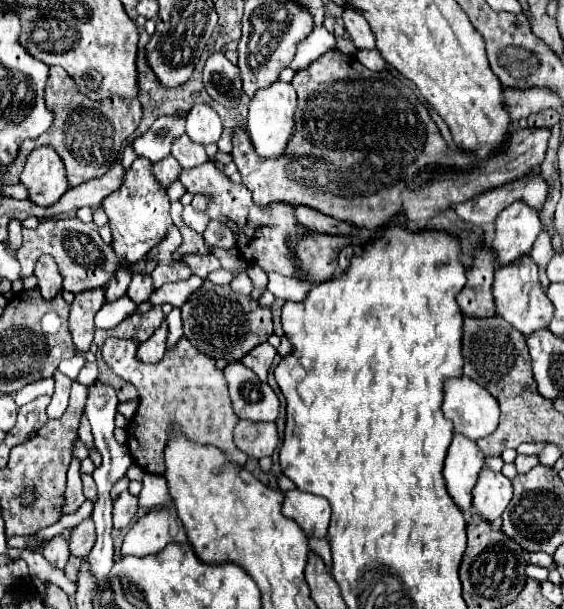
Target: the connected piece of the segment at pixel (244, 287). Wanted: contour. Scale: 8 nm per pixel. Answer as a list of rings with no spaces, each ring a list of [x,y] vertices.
[[[247,273],[237,275],[229,285],[231,285],[237,293],[245,293],[245,295],[249,295],[249,293],[253,291],[253,285],[251,285],[251,279],[247,277]]]

